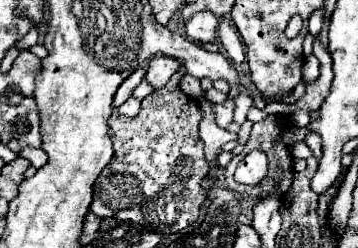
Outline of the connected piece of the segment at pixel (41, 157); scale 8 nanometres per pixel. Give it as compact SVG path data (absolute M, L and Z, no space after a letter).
M26 147L26 149L22 149L18 155L24 157L24 159L28 159L36 169L42 167L42 165L46 165L46 161L48 161L46 151L40 149L40 147L38 147L38 149L36 149L36 147Z

